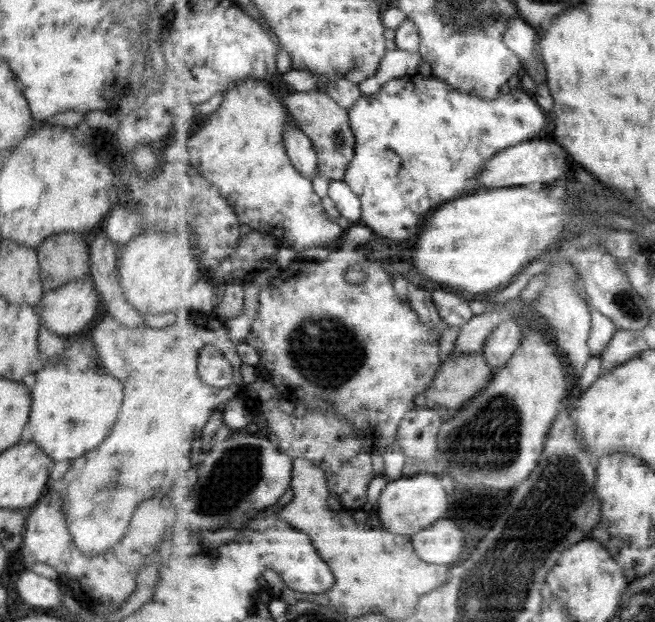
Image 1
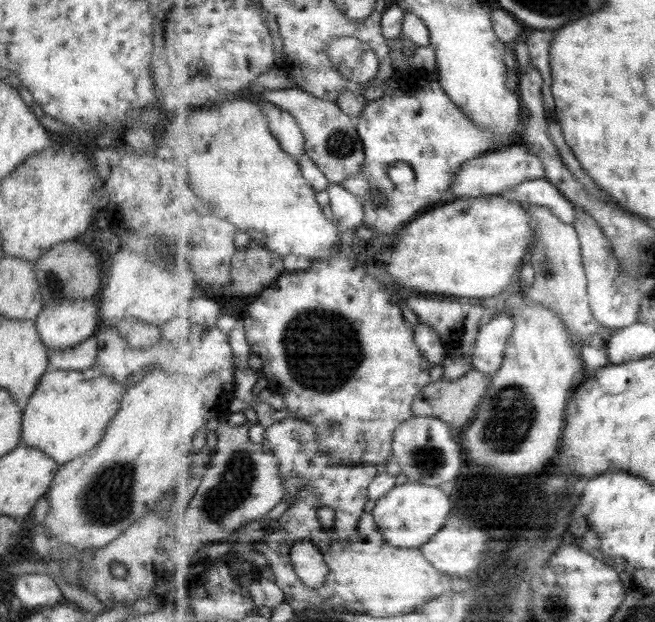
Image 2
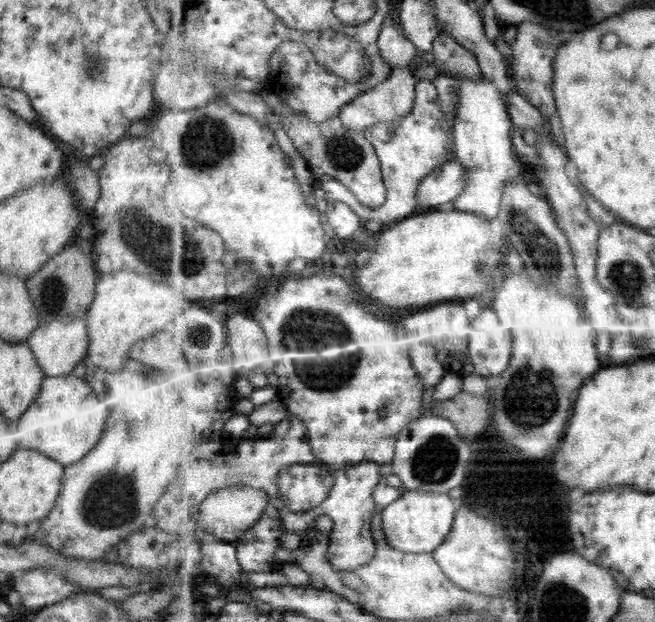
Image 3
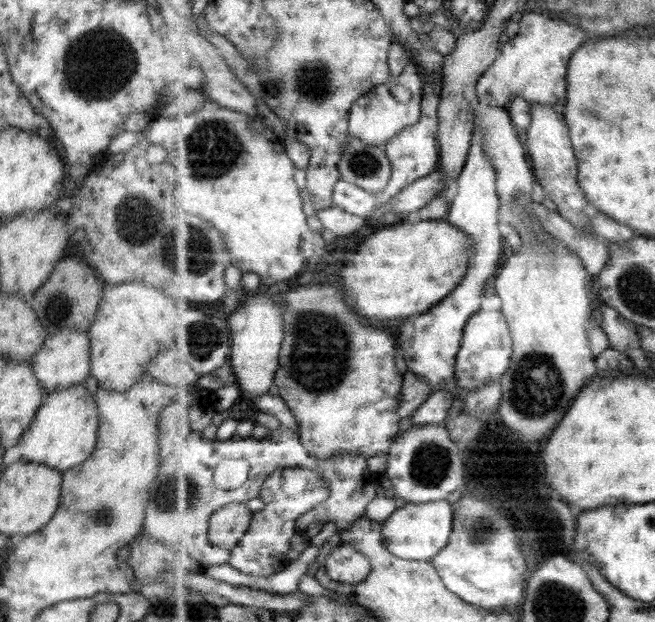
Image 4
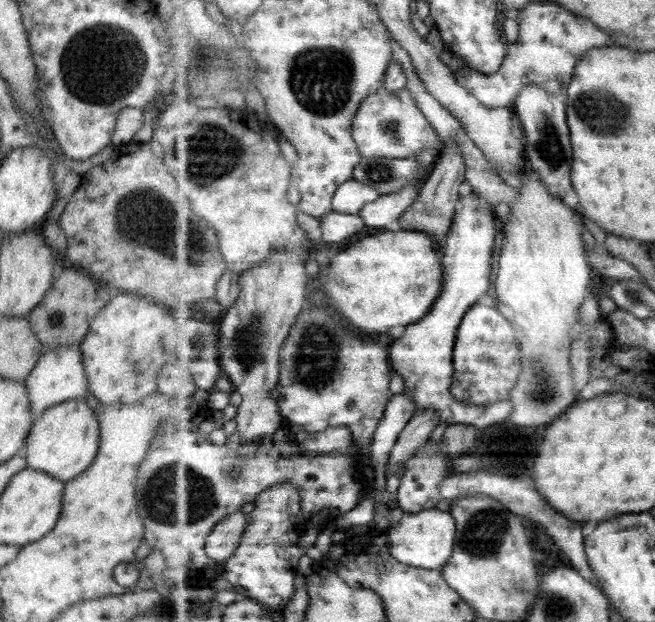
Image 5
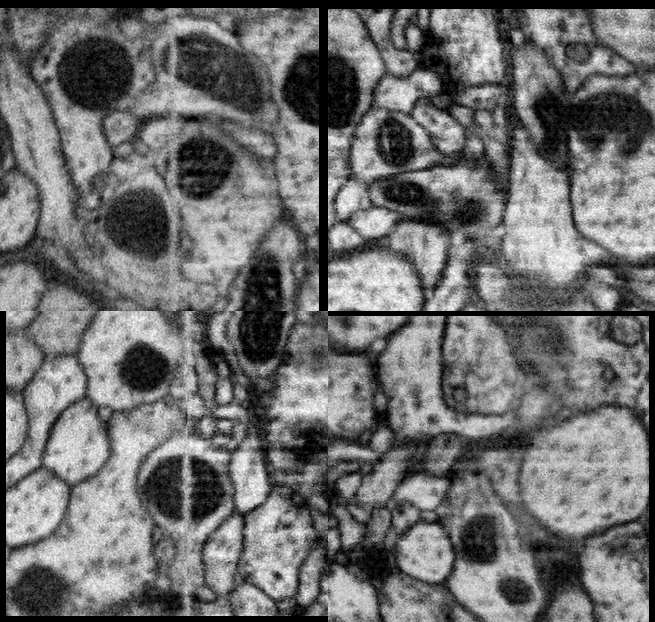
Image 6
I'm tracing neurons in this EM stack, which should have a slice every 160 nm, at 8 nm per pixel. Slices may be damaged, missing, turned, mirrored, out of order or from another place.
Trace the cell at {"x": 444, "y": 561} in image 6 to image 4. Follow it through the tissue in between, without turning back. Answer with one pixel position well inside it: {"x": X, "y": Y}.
{"x": 417, "y": 532}

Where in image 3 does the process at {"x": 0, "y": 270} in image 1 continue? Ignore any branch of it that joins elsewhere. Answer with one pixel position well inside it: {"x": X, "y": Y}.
{"x": 5, "y": 309}

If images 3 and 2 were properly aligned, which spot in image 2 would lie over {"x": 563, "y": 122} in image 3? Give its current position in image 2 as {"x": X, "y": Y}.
{"x": 568, "y": 121}

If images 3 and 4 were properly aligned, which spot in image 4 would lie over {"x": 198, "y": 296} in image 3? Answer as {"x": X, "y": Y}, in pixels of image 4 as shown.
{"x": 203, "y": 295}

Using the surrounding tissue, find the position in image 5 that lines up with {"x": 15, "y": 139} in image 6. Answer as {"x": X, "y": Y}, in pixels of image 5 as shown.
{"x": 24, "y": 131}

